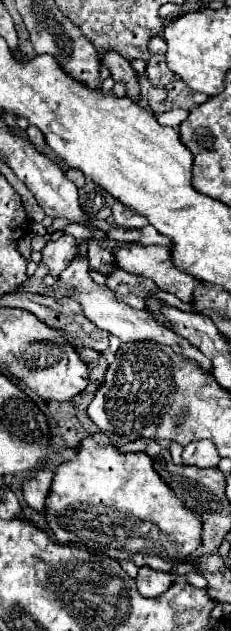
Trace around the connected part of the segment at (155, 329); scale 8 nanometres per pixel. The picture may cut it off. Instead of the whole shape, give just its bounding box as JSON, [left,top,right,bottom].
[22,239,212,373]

